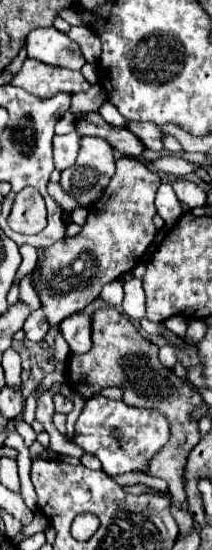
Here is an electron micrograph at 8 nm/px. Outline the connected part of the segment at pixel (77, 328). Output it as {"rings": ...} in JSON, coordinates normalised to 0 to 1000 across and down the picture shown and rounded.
{"rings":[[[354,569],[278,591],[307,620],[325,624],[325,649],[392,645],[429,635],[429,576],[401,569]]]}

